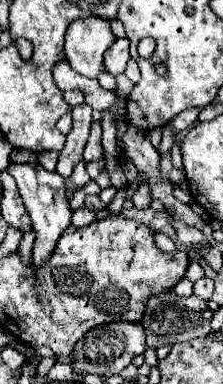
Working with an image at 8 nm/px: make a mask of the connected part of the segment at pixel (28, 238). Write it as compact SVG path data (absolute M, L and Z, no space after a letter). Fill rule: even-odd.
M31 229L29 233L25 233L23 235L23 239L21 239L21 245L19 245L19 255L23 255L25 259L25 263L29 261L29 257L31 257L31 249L33 249L33 243L35 243L35 231Z

